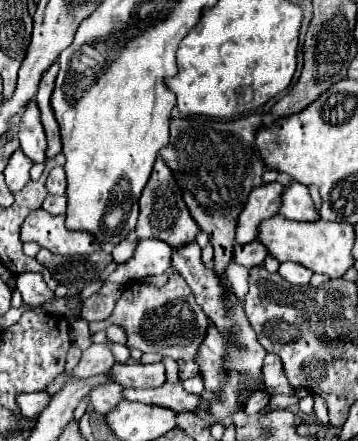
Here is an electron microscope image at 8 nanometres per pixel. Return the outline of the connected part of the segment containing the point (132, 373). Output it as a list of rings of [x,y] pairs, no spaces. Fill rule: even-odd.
[[[162,362],[156,364],[114,364],[112,372],[106,372],[106,376],[120,384],[122,388],[158,388],[162,382],[166,382],[166,372]]]

